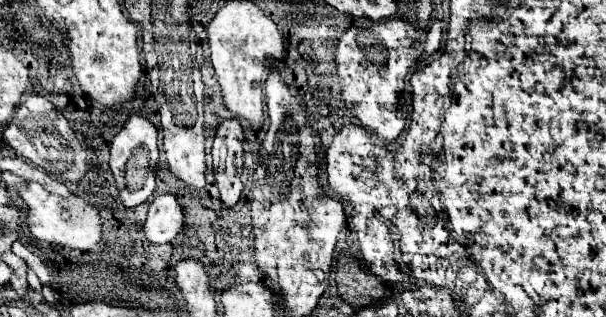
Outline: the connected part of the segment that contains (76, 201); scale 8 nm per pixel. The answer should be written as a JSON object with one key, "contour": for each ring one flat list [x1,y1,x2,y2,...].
{"contour":[[30,183,28,187,20,187,18,195,28,205,28,227,32,235,40,241,48,241,52,245,90,251,102,241,102,221,96,207,86,203,82,197,60,197,48,193,40,183]]}

